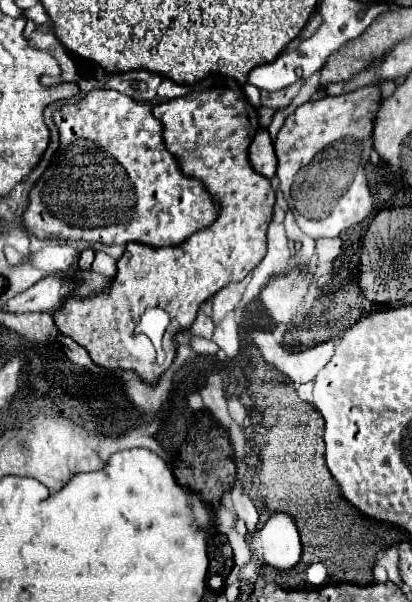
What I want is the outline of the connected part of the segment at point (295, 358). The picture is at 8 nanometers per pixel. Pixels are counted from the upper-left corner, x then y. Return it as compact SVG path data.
M254 328L250 330L250 338L260 348L262 358L278 372L288 376L296 384L304 384L316 378L316 374L324 368L324 364L332 358L334 344L332 340L322 342L304 352L290 352L280 344L272 332Z

